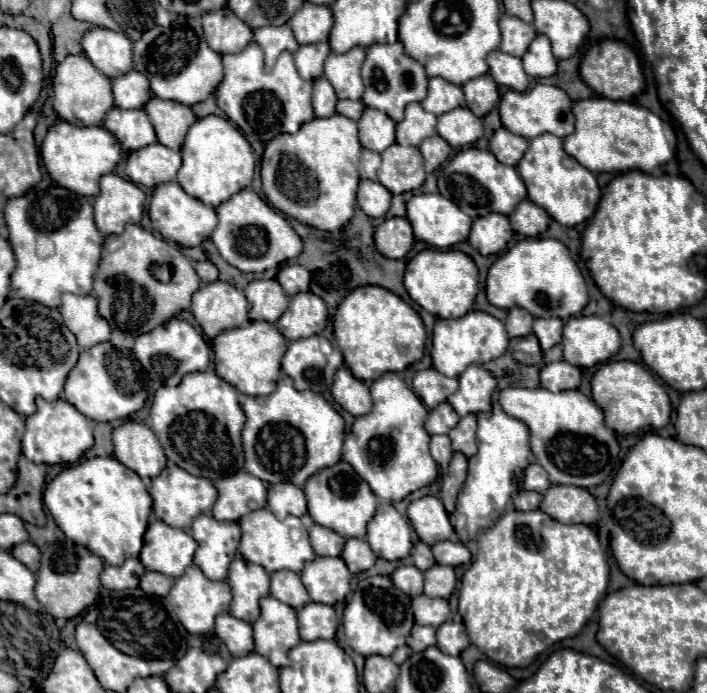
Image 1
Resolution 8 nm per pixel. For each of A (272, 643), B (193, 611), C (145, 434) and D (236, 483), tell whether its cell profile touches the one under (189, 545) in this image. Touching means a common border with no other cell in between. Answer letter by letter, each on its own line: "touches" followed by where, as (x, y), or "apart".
A: apart
B: touches (184, 571)
C: apart
D: apart

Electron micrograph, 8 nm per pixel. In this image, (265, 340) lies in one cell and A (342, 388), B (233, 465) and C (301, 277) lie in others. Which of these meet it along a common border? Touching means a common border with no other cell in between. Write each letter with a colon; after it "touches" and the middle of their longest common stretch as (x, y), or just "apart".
A: apart
B: touches (226, 381)
C: apart

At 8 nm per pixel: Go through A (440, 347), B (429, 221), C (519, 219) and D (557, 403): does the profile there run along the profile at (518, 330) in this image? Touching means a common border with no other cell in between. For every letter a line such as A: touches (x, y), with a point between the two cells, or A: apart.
A: touches (506, 331)
B: apart
C: apart
D: apart

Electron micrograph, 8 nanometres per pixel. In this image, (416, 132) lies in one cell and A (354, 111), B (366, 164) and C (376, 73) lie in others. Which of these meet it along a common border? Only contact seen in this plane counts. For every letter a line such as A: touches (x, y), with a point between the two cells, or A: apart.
A: apart
B: apart
C: touches (404, 110)

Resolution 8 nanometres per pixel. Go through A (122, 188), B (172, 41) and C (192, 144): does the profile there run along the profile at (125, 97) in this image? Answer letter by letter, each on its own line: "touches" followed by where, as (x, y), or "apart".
A: apart
B: touches (147, 79)
C: apart

